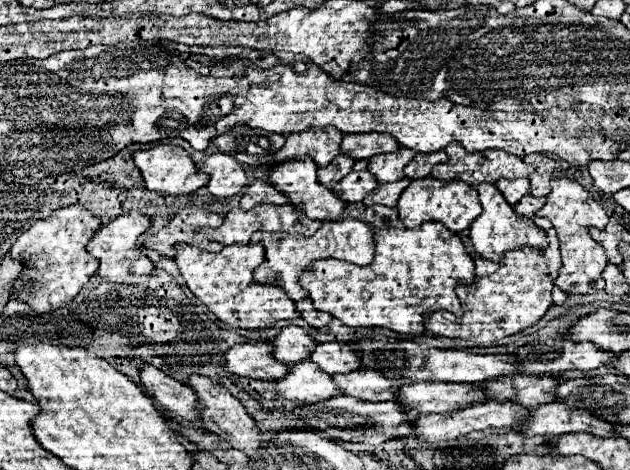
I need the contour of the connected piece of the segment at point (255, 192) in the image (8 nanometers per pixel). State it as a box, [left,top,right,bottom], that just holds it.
[239,180,287,210]

